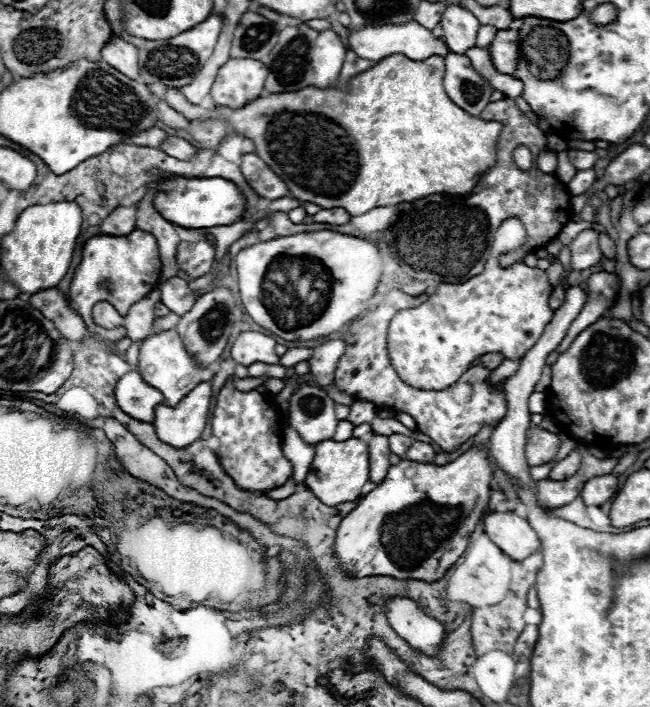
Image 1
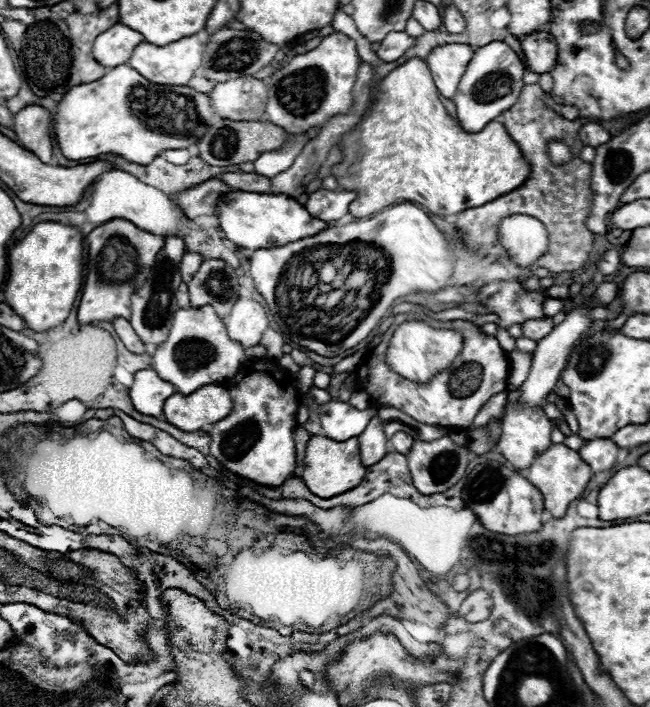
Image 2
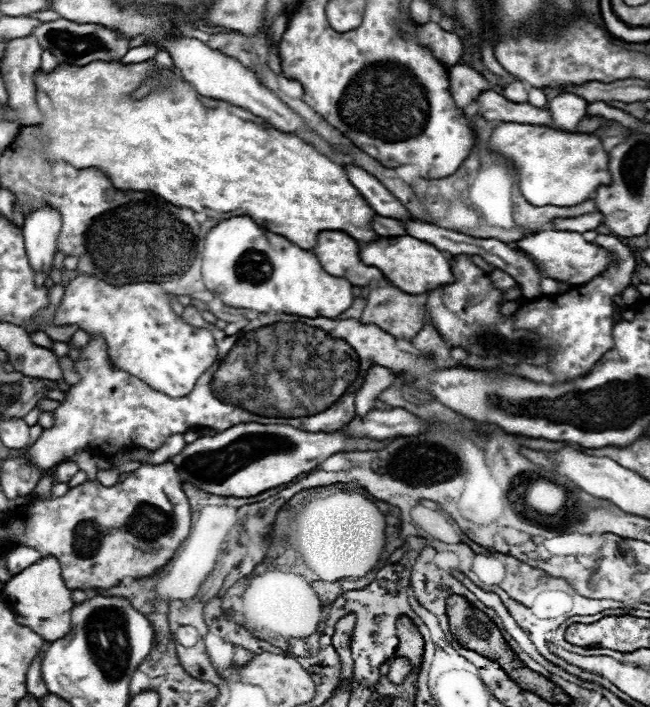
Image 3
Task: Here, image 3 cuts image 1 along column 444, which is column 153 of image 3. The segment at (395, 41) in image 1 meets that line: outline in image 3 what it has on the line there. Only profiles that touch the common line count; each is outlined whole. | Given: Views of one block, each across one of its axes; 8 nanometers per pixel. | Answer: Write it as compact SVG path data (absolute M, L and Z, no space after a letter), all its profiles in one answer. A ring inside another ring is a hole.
M142 44L138 48L128 50L118 62L120 64L138 64L138 62L144 62L144 60L152 58L156 52L158 52L158 46L154 46L154 44Z

